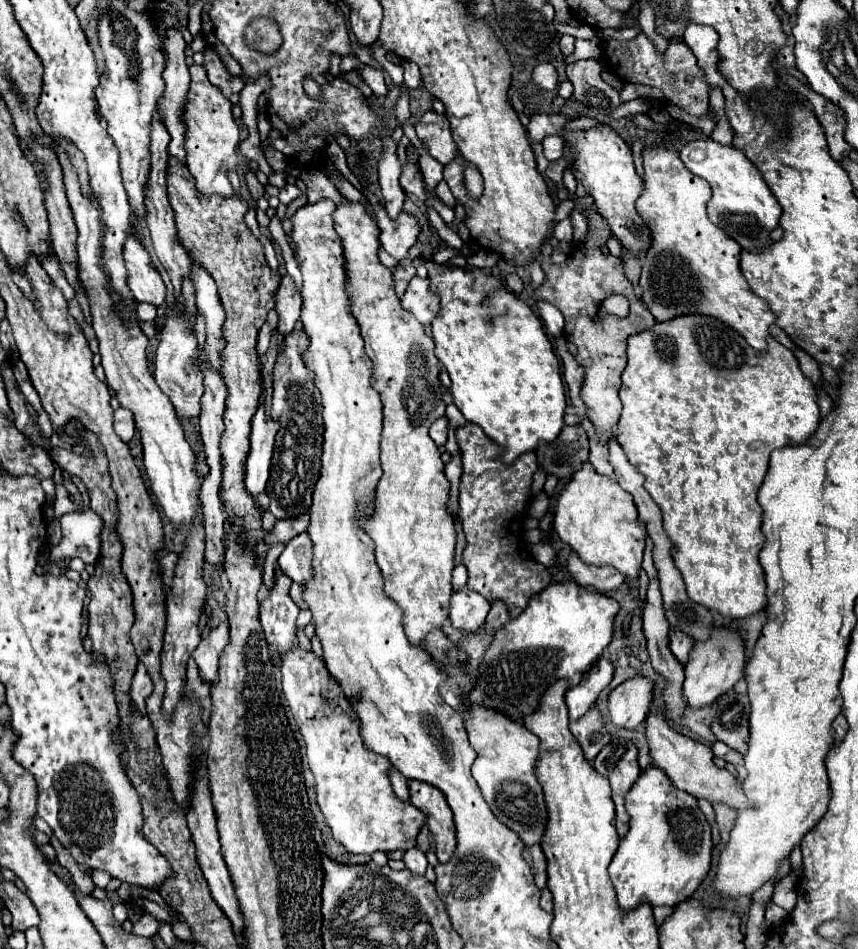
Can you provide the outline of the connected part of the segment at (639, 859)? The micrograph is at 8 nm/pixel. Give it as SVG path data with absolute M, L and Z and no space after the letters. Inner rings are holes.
M650 764L646 770L640 772L638 780L632 784L630 792L626 794L626 812L630 816L630 830L620 840L620 846L610 864L610 878L616 888L620 908L628 912L636 908L642 900L648 900L652 906L676 906L678 902L690 898L692 892L706 878L712 856L710 824L706 822L698 806L698 800L688 792L680 792L670 782L666 772Z

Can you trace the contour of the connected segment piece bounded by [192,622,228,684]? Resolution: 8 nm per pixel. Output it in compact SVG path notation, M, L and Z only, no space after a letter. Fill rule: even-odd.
M224 622L218 624L208 634L208 638L200 640L198 648L192 652L192 658L198 664L202 680L208 680L214 684L216 674L218 674L218 658L226 644L228 644L228 624L224 624Z

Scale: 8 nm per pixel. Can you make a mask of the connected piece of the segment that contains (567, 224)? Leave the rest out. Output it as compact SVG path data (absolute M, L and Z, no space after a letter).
M570 216L560 221L554 228L554 237L559 242L572 242L573 240L573 226Z

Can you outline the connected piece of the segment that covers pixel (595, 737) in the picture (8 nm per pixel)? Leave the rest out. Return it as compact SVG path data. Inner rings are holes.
M592 706L576 722L570 722L570 732L578 740L578 744L582 746L582 750L590 762L610 742L610 734L608 734L608 730L602 722L602 714L596 706Z

